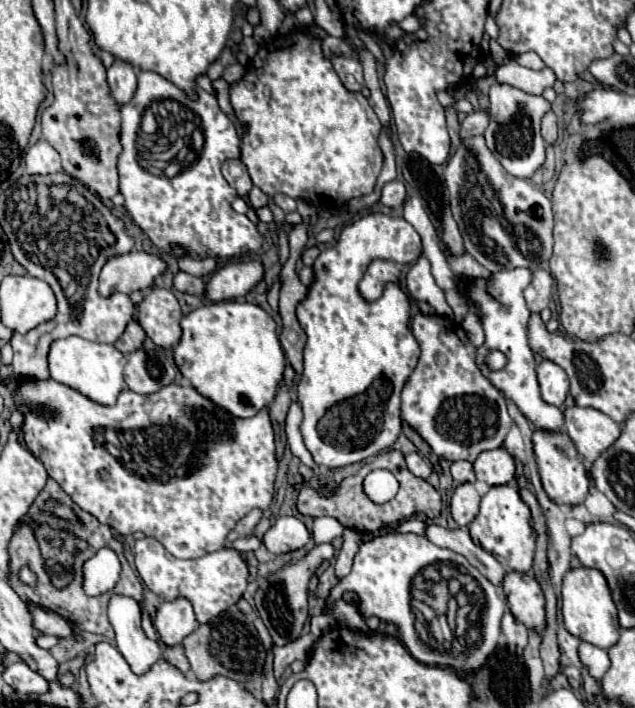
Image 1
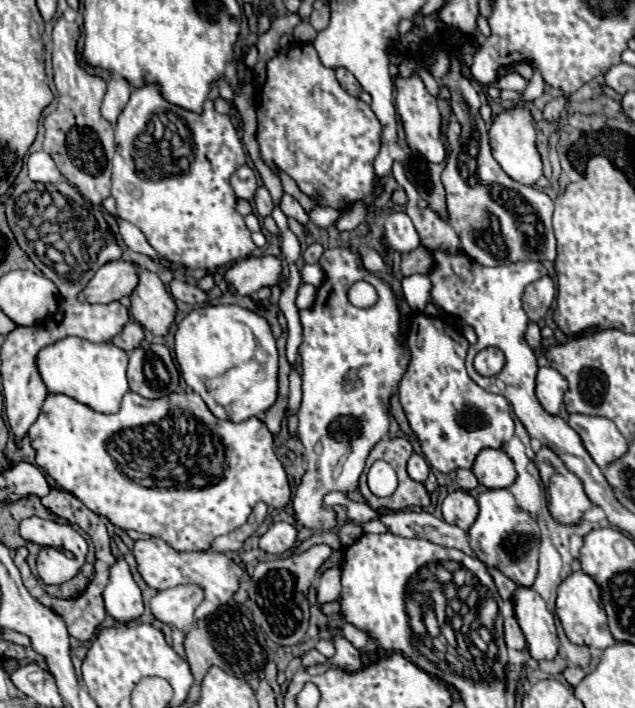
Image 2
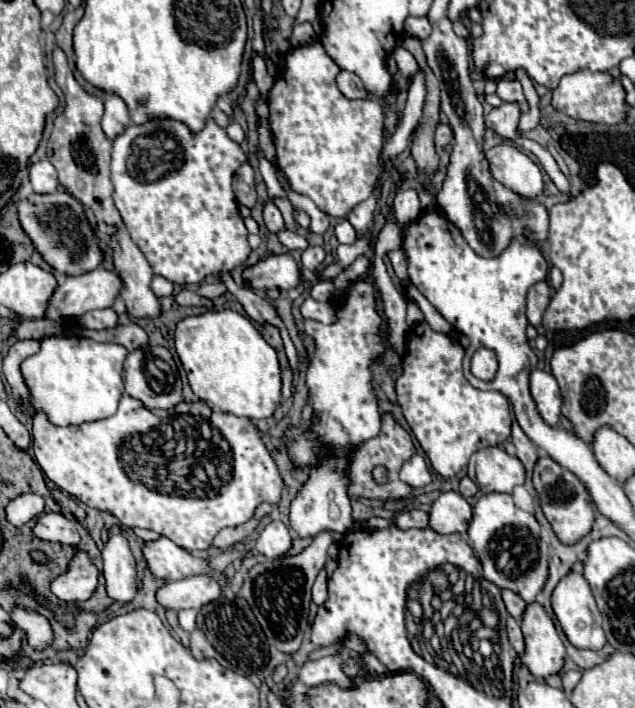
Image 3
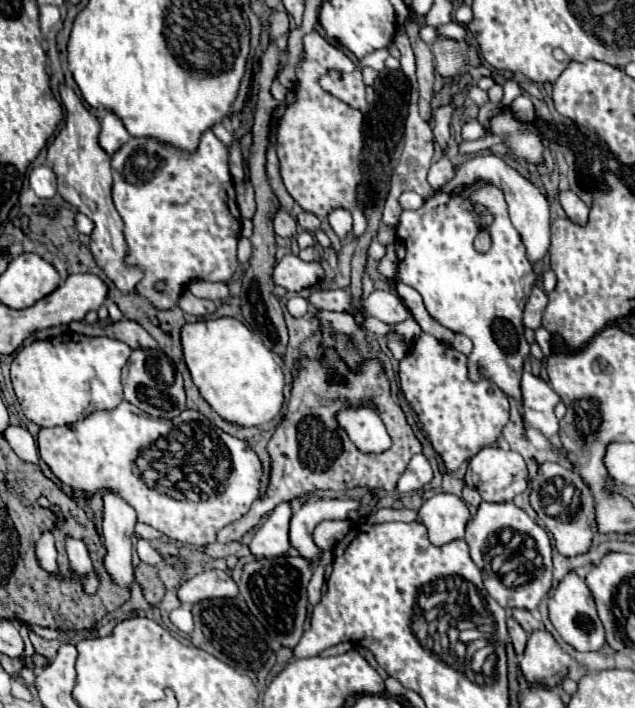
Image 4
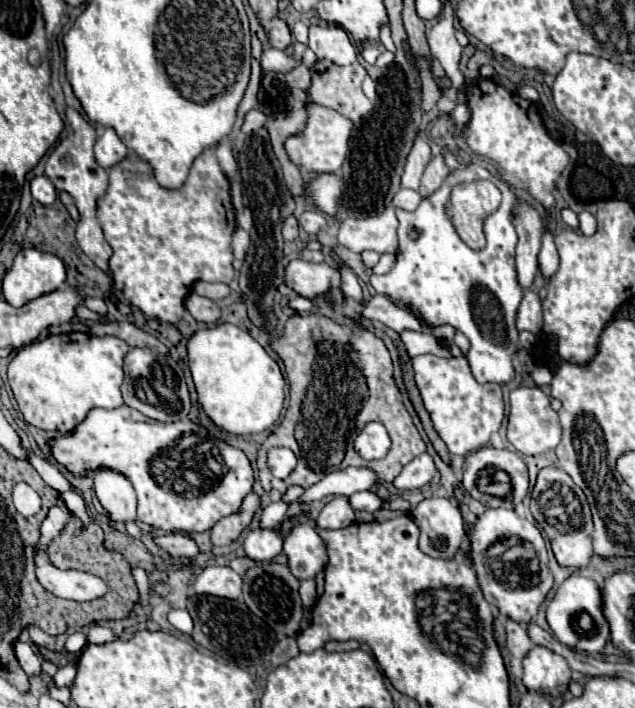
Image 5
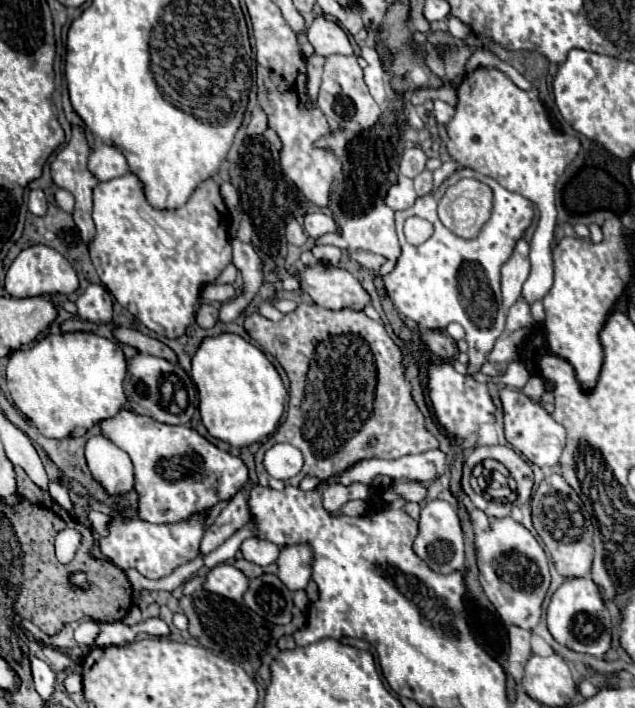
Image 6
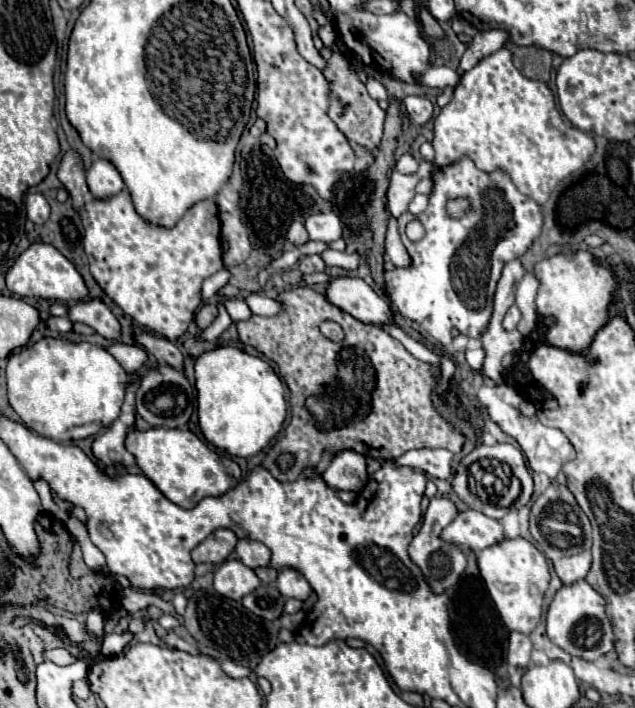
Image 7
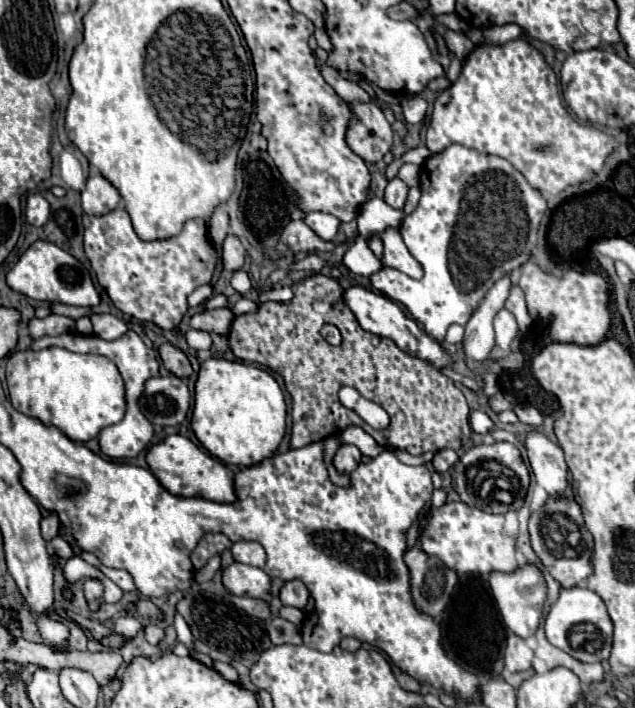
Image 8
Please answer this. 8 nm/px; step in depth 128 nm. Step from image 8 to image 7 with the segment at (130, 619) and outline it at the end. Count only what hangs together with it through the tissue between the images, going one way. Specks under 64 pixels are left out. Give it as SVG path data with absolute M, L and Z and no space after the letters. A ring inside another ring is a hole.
M124 630L122 634L108 634L102 642L102 654L104 656L116 656L120 654L130 642L134 640L134 634L130 630Z

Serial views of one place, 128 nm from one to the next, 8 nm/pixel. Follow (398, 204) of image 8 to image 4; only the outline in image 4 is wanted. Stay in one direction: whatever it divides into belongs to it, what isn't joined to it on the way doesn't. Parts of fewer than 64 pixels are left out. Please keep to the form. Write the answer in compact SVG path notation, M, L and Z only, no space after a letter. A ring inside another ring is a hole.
M402 192L400 196L400 206L404 210L418 210L422 204L424 204L424 198L418 196L416 192Z

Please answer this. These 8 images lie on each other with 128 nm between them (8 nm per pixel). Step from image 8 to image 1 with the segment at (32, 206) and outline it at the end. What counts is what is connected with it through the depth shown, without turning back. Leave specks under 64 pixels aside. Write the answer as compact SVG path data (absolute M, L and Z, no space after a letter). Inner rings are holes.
M46 140L36 142L26 154L26 170L28 170L28 174L60 172L62 166L58 160L58 152L54 152L54 148L50 148L50 144L46 144Z

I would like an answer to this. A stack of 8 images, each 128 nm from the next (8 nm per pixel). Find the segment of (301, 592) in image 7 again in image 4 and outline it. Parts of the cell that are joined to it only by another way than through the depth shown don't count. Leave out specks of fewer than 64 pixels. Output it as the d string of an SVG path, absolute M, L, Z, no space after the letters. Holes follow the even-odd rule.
M318 498L306 502L290 520L290 544L298 550L300 558L308 560L312 566L320 562L320 550L312 540L314 528L322 520L346 520L356 512L360 504L352 498Z

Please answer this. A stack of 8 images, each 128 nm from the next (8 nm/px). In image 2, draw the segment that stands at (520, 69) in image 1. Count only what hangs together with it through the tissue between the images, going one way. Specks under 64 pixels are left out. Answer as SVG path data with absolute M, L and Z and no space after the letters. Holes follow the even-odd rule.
M508 72L508 74L504 74L498 82L496 82L496 86L500 88L500 90L504 90L504 88L508 88L508 90L514 90L514 92L522 92L524 88L526 88L526 80L520 76L520 74L516 74L516 72Z

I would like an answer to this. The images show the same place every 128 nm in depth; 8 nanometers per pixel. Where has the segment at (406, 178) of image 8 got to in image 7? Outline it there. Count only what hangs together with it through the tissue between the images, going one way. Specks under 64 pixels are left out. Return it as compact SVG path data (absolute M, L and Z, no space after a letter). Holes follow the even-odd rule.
M404 154L404 156L396 162L396 170L398 170L400 174L416 174L418 162L416 162L410 154Z

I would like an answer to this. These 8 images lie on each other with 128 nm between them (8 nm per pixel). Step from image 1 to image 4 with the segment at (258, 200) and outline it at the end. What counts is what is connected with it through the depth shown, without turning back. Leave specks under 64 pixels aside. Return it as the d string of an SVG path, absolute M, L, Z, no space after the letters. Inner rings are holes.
M280 210L274 218L274 232L282 238L292 238L296 234L296 220L288 212Z

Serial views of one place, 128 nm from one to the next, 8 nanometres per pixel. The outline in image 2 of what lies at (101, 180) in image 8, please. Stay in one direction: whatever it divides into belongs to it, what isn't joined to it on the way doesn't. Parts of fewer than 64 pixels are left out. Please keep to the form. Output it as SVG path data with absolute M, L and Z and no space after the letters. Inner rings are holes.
M112 76L110 82L108 82L108 90L106 90L106 96L104 96L104 102L102 102L102 116L114 126L120 112L124 110L124 106L128 104L130 100L130 84L126 84L126 80L122 80L120 76Z

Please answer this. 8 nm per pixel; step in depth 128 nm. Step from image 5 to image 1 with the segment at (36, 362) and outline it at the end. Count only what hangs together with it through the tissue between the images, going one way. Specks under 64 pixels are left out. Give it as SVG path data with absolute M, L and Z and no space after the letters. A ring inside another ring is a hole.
M80 336L54 340L48 352L48 368L50 368L52 380L78 390L86 398L104 406L116 404L118 394L126 388L124 378L122 378L124 366L126 366L126 356L118 352L112 344L94 344Z

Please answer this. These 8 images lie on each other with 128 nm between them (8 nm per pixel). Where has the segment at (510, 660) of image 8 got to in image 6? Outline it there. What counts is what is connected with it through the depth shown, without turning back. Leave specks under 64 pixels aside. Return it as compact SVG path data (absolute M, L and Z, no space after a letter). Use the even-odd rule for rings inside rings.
M518 626L508 628L510 636L510 660L512 662L526 662L530 658L530 632Z

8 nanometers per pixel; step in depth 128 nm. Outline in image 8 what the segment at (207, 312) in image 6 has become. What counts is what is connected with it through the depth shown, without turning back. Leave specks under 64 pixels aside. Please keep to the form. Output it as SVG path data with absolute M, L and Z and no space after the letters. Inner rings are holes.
M216 308L210 312L194 314L190 320L190 326L194 330L206 330L206 332L216 332L220 336L228 336L232 320L234 320L234 314L230 308Z

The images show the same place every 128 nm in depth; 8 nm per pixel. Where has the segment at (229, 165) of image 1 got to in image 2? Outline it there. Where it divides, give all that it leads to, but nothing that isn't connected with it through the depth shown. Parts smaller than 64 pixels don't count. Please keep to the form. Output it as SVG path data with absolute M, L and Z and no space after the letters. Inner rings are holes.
M246 164L240 166L230 180L232 180L232 188L238 198L244 198L248 202L254 198L258 184L256 184L256 174L250 166L246 166Z

